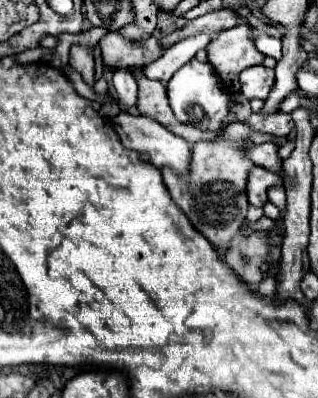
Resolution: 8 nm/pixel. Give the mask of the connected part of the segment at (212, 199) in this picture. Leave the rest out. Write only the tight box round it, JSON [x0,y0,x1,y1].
[162,123,254,259]

